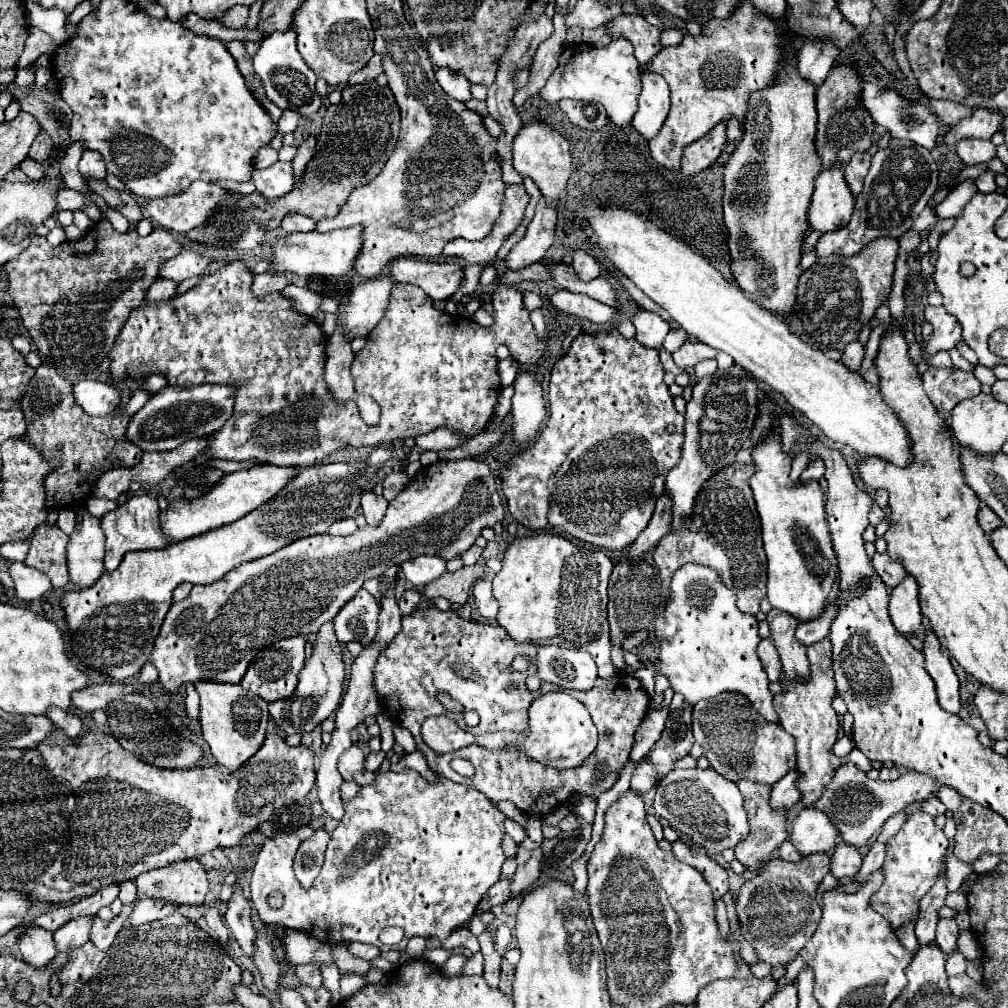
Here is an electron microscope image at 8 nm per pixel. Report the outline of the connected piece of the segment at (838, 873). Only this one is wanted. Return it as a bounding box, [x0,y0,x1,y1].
[830,843,862,879]

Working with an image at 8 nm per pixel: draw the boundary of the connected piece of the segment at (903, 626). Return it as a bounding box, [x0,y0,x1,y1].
[890,575,922,635]

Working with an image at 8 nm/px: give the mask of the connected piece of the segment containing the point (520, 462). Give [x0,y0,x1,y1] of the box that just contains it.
[500,329,684,553]

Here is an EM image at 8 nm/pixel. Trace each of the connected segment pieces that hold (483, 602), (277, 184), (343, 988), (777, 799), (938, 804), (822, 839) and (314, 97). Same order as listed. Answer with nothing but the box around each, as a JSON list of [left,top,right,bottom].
[[472,579,498,621],[252,161,294,199],[340,975,366,999],[770,769,800,807],[922,797,946,817],[790,807,836,857],[254,29,322,117]]

